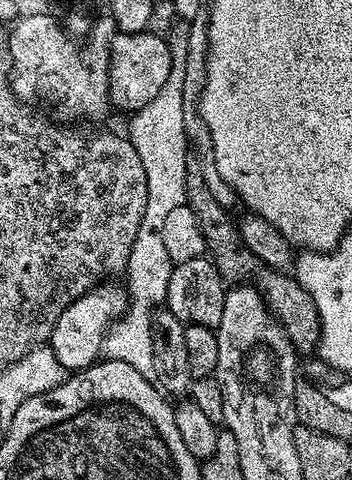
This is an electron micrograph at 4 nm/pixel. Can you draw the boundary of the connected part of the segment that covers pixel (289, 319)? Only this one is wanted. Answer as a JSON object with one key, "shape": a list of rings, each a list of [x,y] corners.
{"shape":[[[196,155],[188,158],[184,199],[190,207],[190,211],[194,211],[198,215],[198,227],[202,227],[207,256],[215,265],[216,270],[220,272],[220,277],[225,283],[244,283],[251,279],[256,288],[264,294],[272,316],[279,320],[288,333],[297,354],[308,355],[304,353],[310,352],[311,349],[313,352],[320,343],[320,316],[314,307],[314,299],[298,284],[295,276],[278,269],[268,268],[244,246],[234,217],[232,221],[230,215],[232,213],[227,208],[220,206],[218,200],[214,199],[210,193],[201,162],[201,158]]]}

